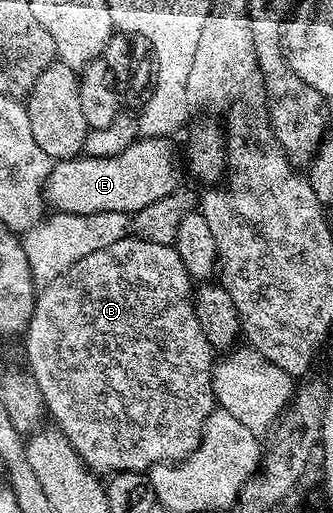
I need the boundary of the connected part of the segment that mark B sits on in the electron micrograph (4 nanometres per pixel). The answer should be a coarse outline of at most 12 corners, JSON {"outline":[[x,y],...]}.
{"outline":[[173,245],[35,302],[25,364],[99,475],[192,456],[216,356]]}

